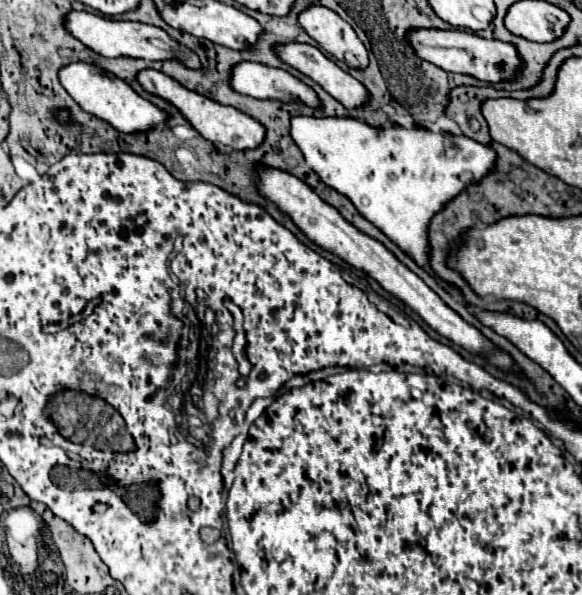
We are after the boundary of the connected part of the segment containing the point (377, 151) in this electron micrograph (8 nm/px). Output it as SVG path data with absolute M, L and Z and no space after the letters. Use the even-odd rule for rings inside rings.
M291 117L291 139L301 149L309 167L321 177L323 183L337 189L341 195L349 197L363 217L369 217L395 245L399 245L407 255L415 259L417 265L429 267L429 241L427 223L437 209L455 197L469 185L469 181L479 181L489 169L493 169L495 153L493 149L465 137L465 135L443 135L429 129L407 129L401 125L391 127L371 127L365 121L353 117Z

